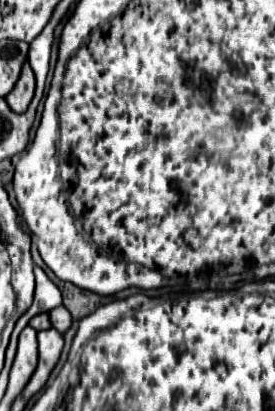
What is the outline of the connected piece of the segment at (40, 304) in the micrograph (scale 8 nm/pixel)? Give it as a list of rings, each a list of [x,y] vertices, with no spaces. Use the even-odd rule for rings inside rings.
[[[38,265],[34,267],[34,275],[36,275],[36,293],[34,293],[34,305],[30,309],[50,311],[50,309],[62,305],[60,289],[48,279],[48,275]]]

